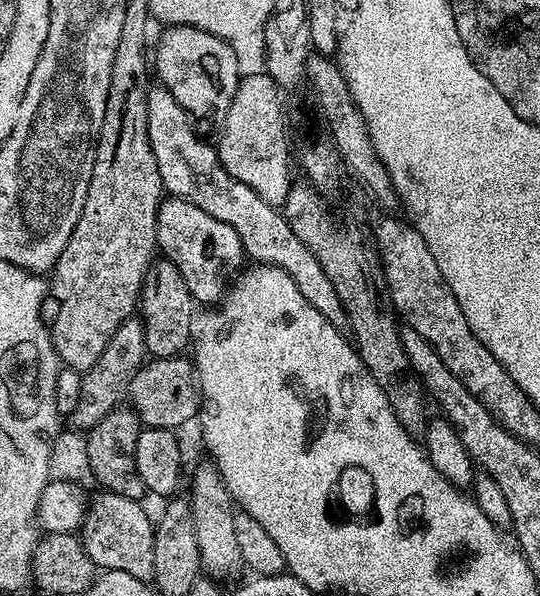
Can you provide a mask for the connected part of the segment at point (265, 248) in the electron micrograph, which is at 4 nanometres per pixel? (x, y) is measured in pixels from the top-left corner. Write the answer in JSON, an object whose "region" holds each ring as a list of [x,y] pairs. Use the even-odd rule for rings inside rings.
{"region":[[[155,83],[148,88],[147,110],[149,111],[149,147],[153,147],[153,159],[157,159],[157,171],[161,175],[164,190],[172,197],[191,201],[197,207],[201,207],[201,211],[209,211],[213,219],[221,219],[221,223],[229,223],[229,227],[237,231],[243,244],[243,252],[252,262],[276,265],[278,269],[283,269],[293,279],[293,283],[297,283],[297,291],[301,291],[301,295],[305,295],[305,299],[309,299],[309,303],[313,303],[313,307],[317,307],[317,311],[321,311],[321,315],[325,315],[325,319],[329,319],[333,327],[344,331],[349,330],[349,315],[345,315],[345,307],[337,299],[337,293],[333,291],[333,283],[329,283],[329,277],[325,275],[325,271],[321,271],[321,263],[317,263],[317,257],[313,255],[313,251],[309,251],[309,247],[301,243],[297,235],[293,235],[293,227],[289,227],[282,212],[276,206],[265,203],[265,199],[261,199],[261,195],[257,195],[253,187],[233,179],[233,175],[225,171],[216,146],[206,145],[195,134],[195,129],[191,126],[193,124],[191,114],[183,110],[181,103],[177,103],[173,95],[169,95],[165,86]]]}

